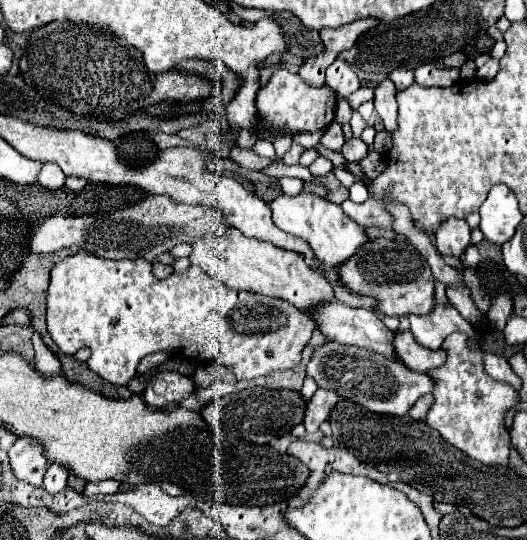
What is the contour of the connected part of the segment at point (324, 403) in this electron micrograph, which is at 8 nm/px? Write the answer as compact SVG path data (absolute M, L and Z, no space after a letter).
M317 389L315 395L311 397L311 401L307 403L307 413L305 413L305 419L303 419L303 425L305 425L307 433L317 431L319 425L325 419L329 419L331 409L335 409L335 405L337 405L337 395L335 393Z

